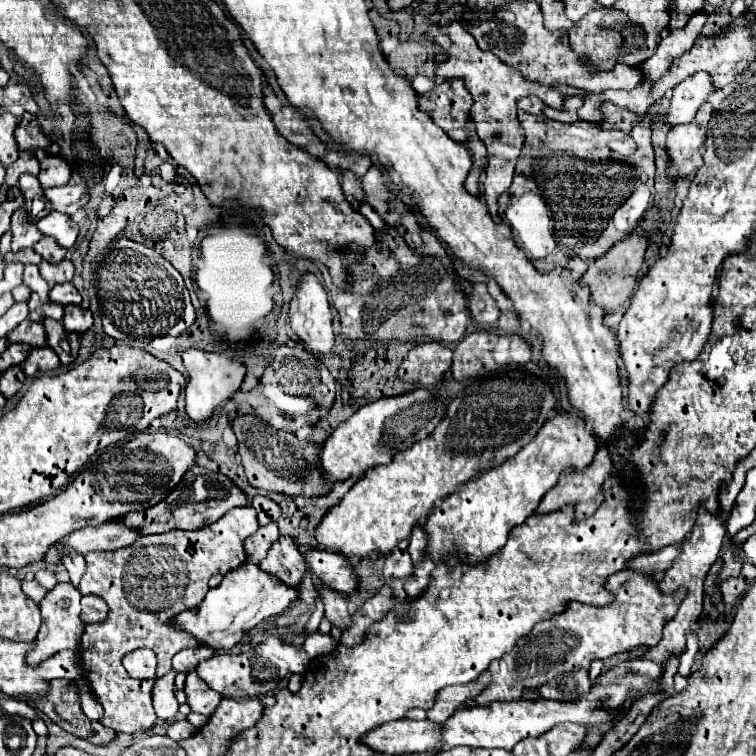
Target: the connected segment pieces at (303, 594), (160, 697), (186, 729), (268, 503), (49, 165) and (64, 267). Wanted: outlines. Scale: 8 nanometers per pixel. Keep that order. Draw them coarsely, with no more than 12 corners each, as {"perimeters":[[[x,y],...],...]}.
{"perimeters":[[[306,571],[300,583],[298,599],[312,605],[318,591],[312,587]],[[172,669],[152,689],[158,719],[178,715]],[[178,717],[168,725],[168,737],[174,741],[188,739],[196,733],[196,727]],[[264,495],[252,499],[260,525],[278,521],[280,507]],[[36,151],[44,189],[68,183],[72,169],[60,155]],[[70,259],[52,265],[40,263],[40,273],[50,285],[72,281],[74,265]]]}

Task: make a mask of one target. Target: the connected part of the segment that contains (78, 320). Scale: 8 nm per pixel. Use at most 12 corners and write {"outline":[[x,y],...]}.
{"outline":[[66,305],[62,323],[68,333],[92,327],[92,313]]}

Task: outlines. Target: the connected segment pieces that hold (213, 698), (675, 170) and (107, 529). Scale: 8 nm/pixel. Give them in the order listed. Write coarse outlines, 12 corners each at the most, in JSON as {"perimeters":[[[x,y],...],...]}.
{"perimeters":[[[196,671],[186,675],[184,693],[192,711],[210,717],[222,695]],[[704,101],[690,125],[666,139],[668,177],[690,177],[702,167],[702,145],[712,115]],[[124,523],[86,527],[62,541],[80,553],[130,547],[140,531]]]}

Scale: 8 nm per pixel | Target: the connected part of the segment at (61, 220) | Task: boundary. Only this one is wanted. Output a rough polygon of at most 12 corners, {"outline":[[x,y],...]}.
{"outline":[[52,211],[38,229],[70,249],[78,237],[78,225],[70,215]]}

